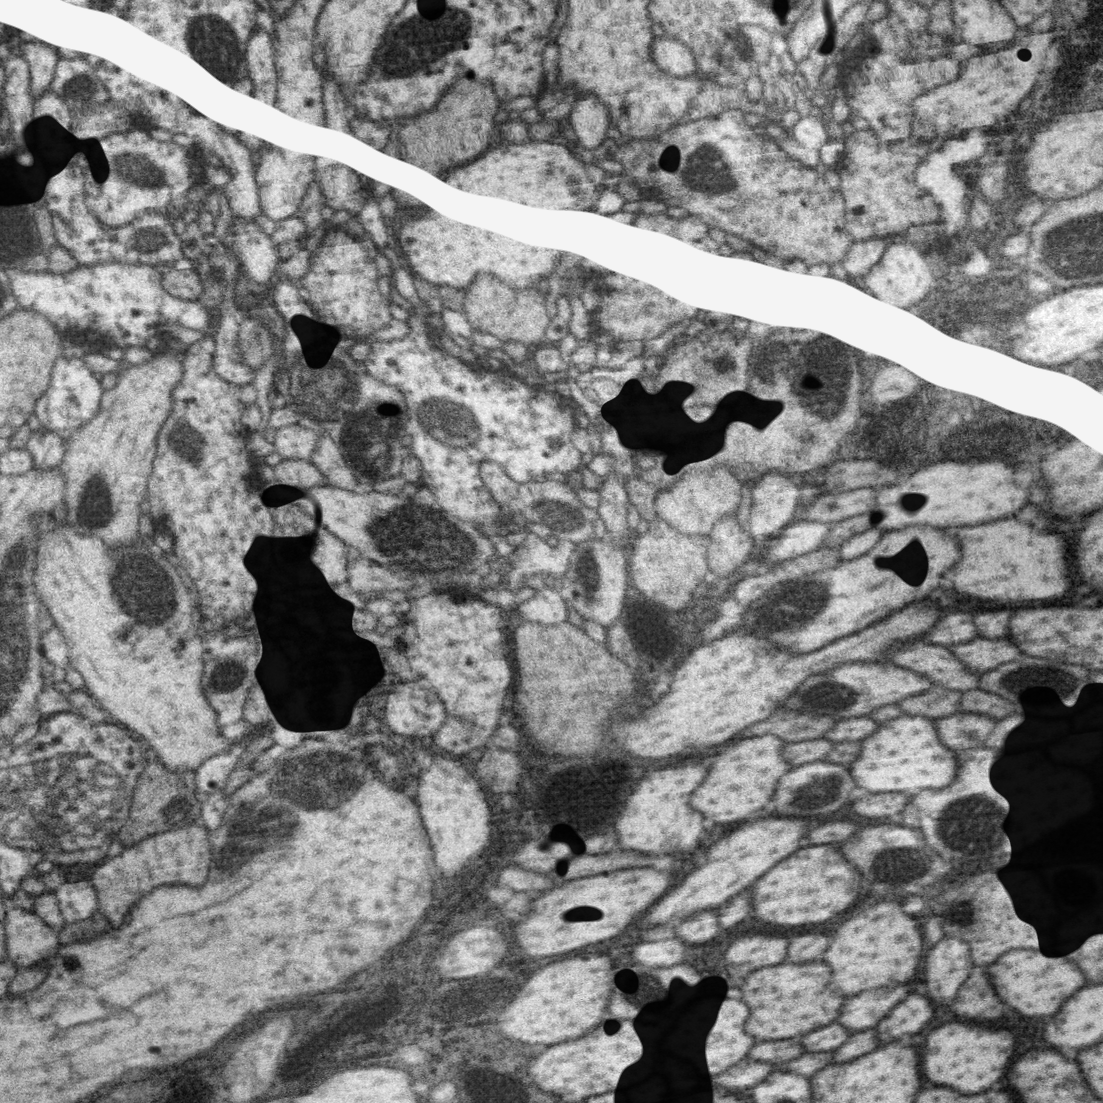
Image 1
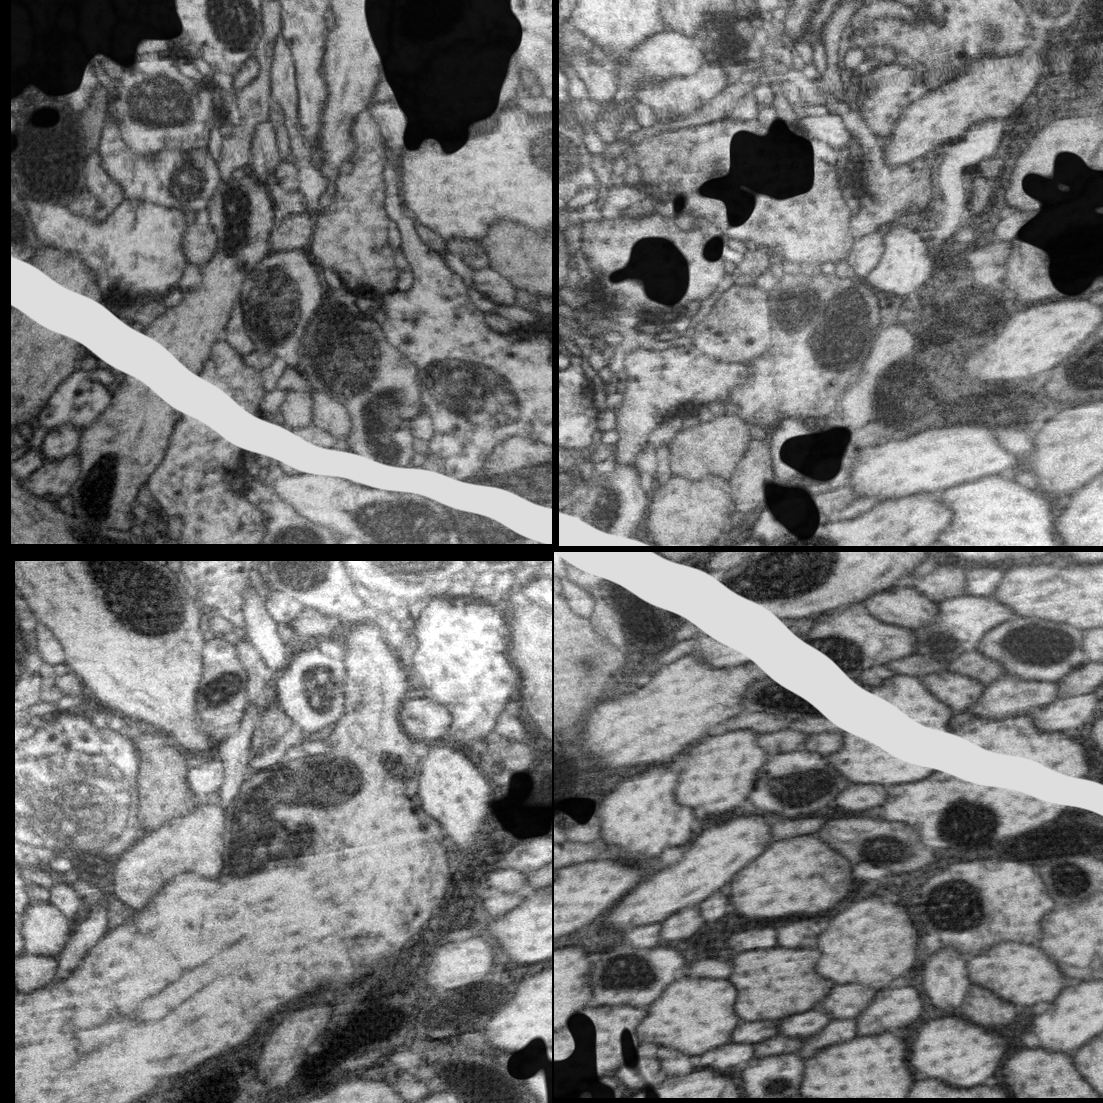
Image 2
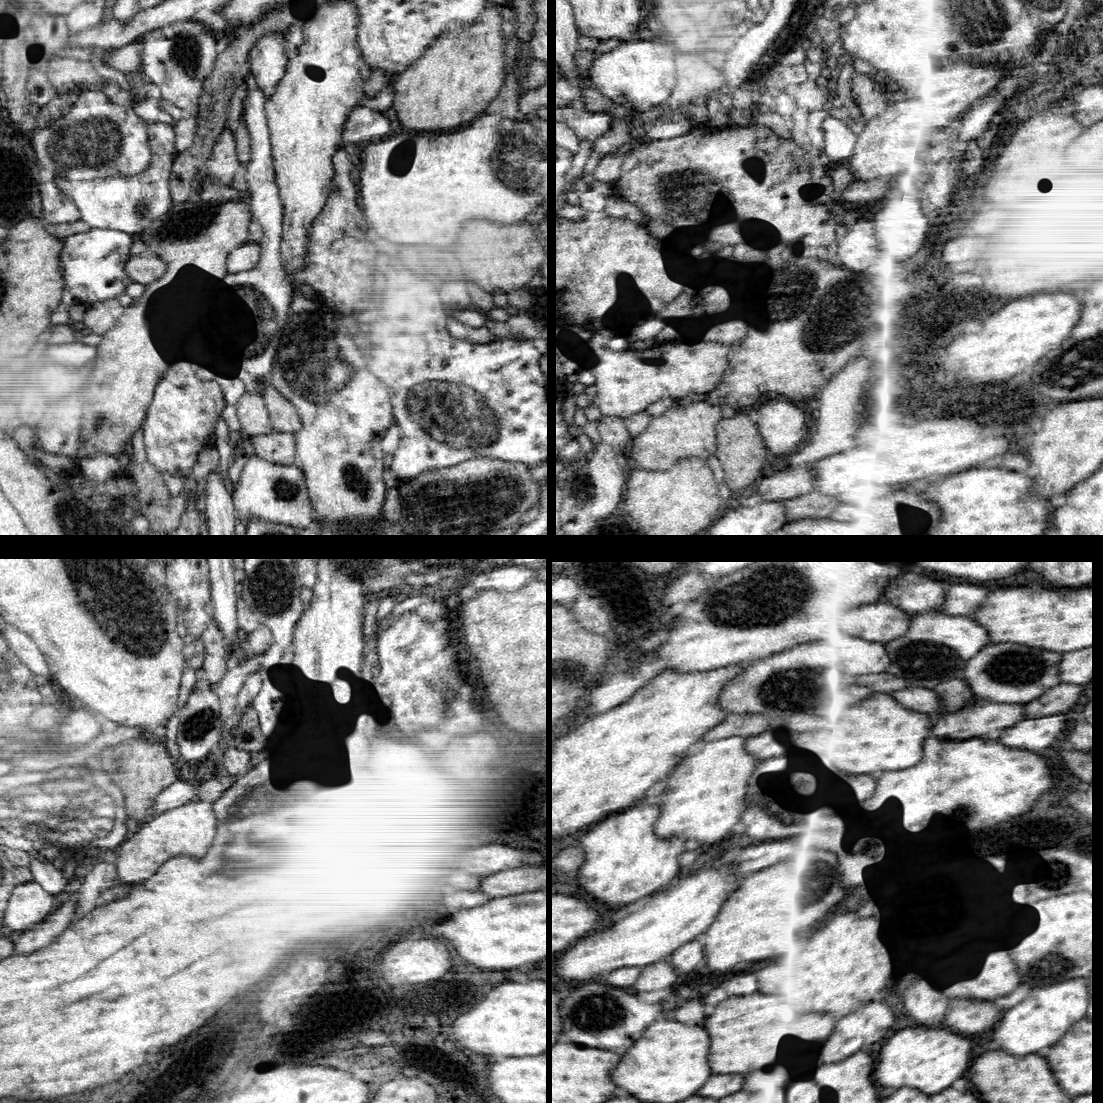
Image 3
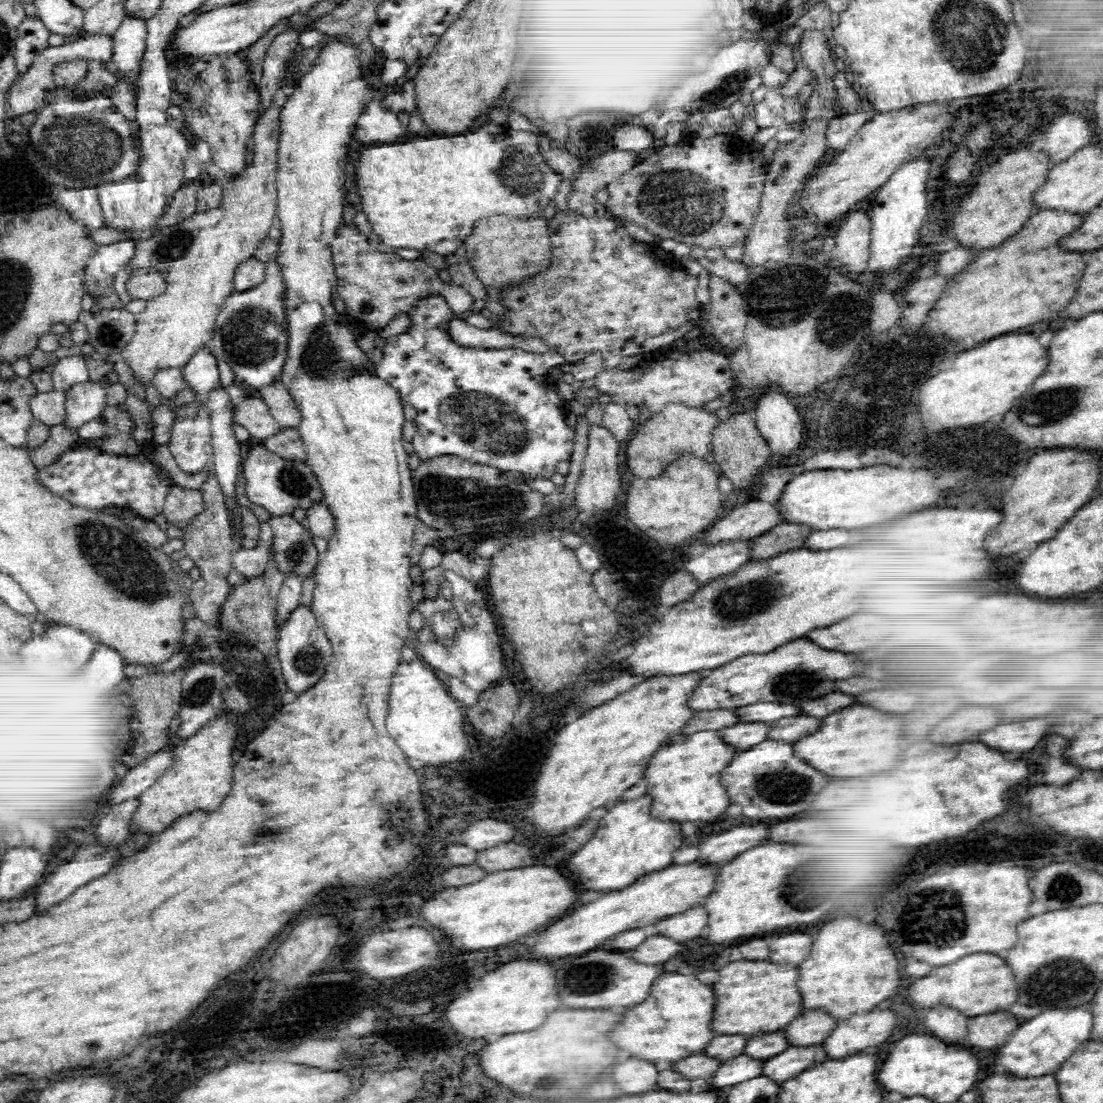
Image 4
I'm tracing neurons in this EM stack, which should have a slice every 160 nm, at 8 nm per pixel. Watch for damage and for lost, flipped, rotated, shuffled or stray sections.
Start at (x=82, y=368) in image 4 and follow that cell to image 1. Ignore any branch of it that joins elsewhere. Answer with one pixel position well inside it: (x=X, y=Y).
(x=48, y=450)

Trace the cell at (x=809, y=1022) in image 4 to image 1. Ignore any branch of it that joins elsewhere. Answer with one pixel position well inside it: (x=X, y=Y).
(x=862, y=1012)

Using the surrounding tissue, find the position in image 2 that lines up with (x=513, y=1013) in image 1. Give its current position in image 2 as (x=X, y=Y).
(x=525, y=1014)

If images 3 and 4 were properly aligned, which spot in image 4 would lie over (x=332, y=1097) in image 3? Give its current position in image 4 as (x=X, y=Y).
(x=335, y=1087)

